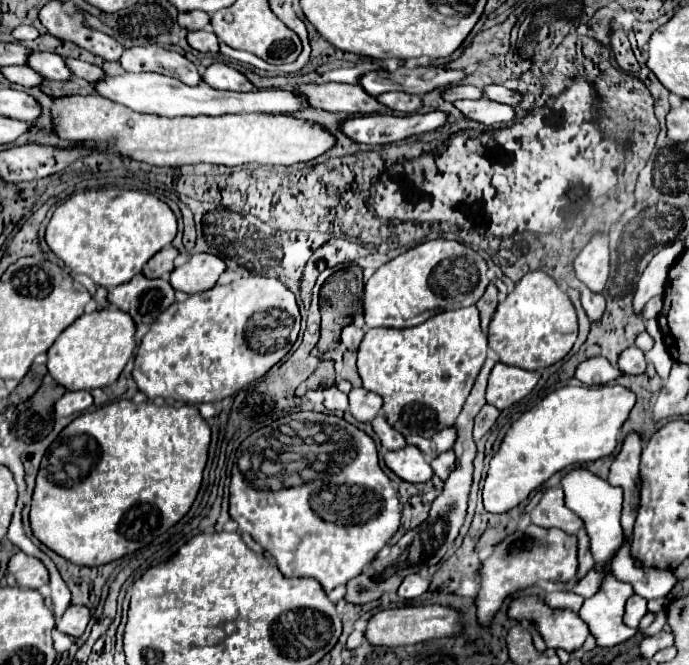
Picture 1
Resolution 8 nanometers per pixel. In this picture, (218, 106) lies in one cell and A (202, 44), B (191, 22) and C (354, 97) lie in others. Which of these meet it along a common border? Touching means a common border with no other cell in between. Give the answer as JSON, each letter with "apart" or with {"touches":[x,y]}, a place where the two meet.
{"A":"apart","B":"apart","C":{"touches":[304,97]}}

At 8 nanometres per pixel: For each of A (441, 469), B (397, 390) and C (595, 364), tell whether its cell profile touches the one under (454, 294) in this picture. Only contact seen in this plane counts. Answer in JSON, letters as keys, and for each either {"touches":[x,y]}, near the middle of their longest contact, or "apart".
{"A":"apart","B":{"touches":[402,328]},"C":"apart"}

